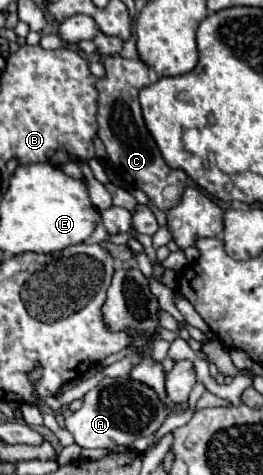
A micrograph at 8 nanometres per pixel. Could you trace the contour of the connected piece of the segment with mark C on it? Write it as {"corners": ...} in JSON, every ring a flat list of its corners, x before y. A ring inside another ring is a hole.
{"corners":[[111,55,105,59,105,79,97,81,99,89,99,111,97,111,97,137,103,141,113,171,133,189,141,189,149,201,159,209,171,209,173,203,163,199,163,189,171,183,175,183,173,169,167,167,163,161,157,143,153,141,151,133,145,127,145,121,141,117,139,107,139,89,147,87,149,81,149,69,141,59,125,59,121,55]]}

